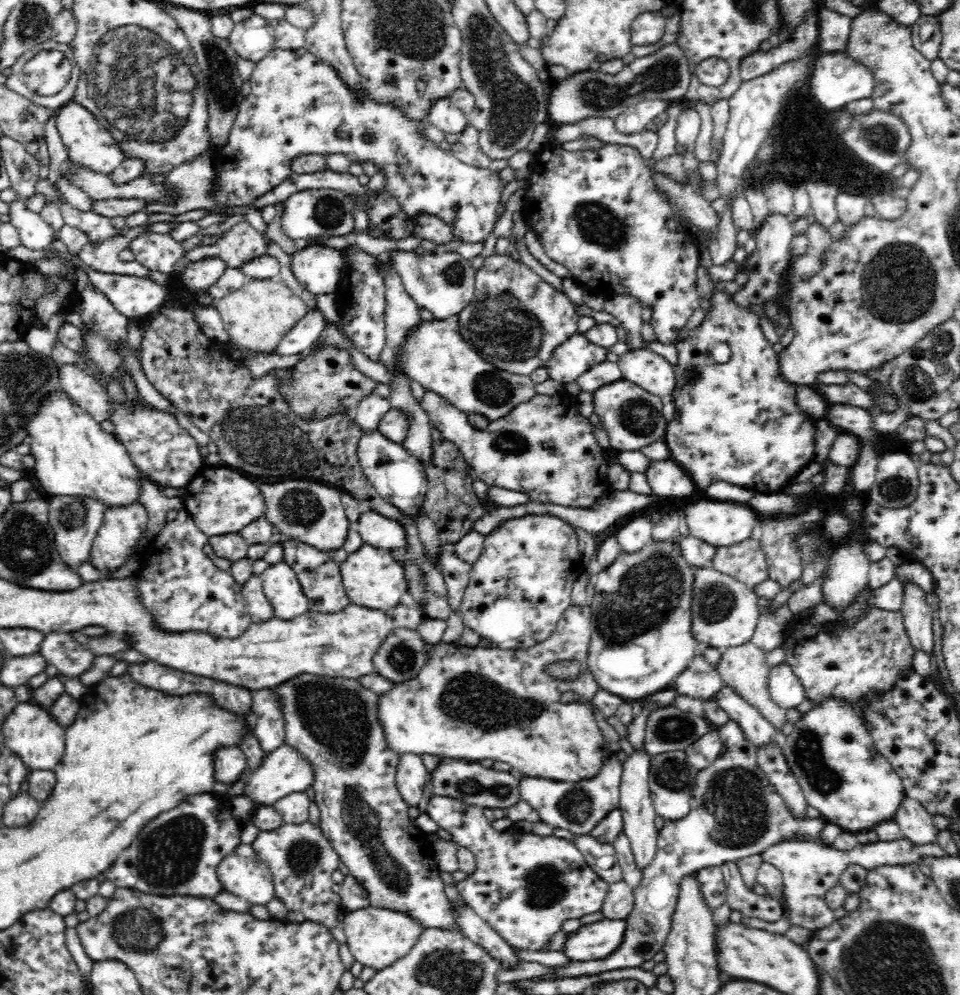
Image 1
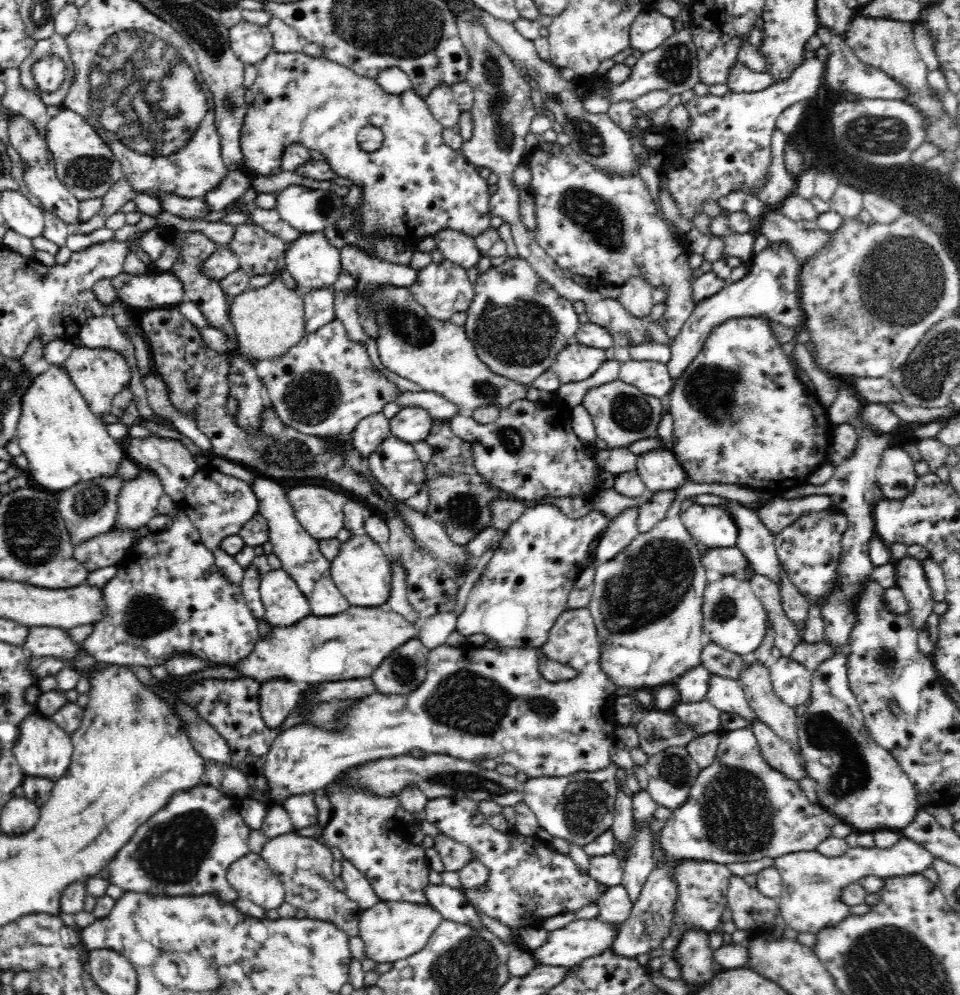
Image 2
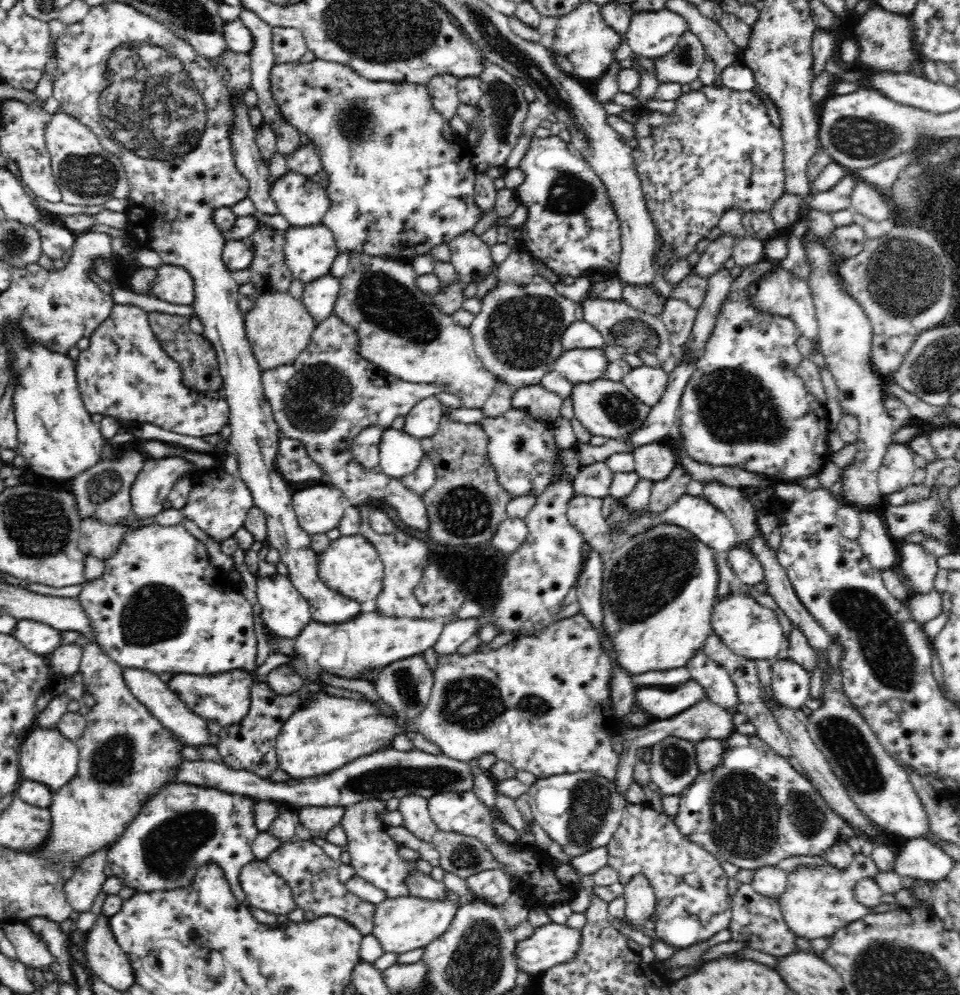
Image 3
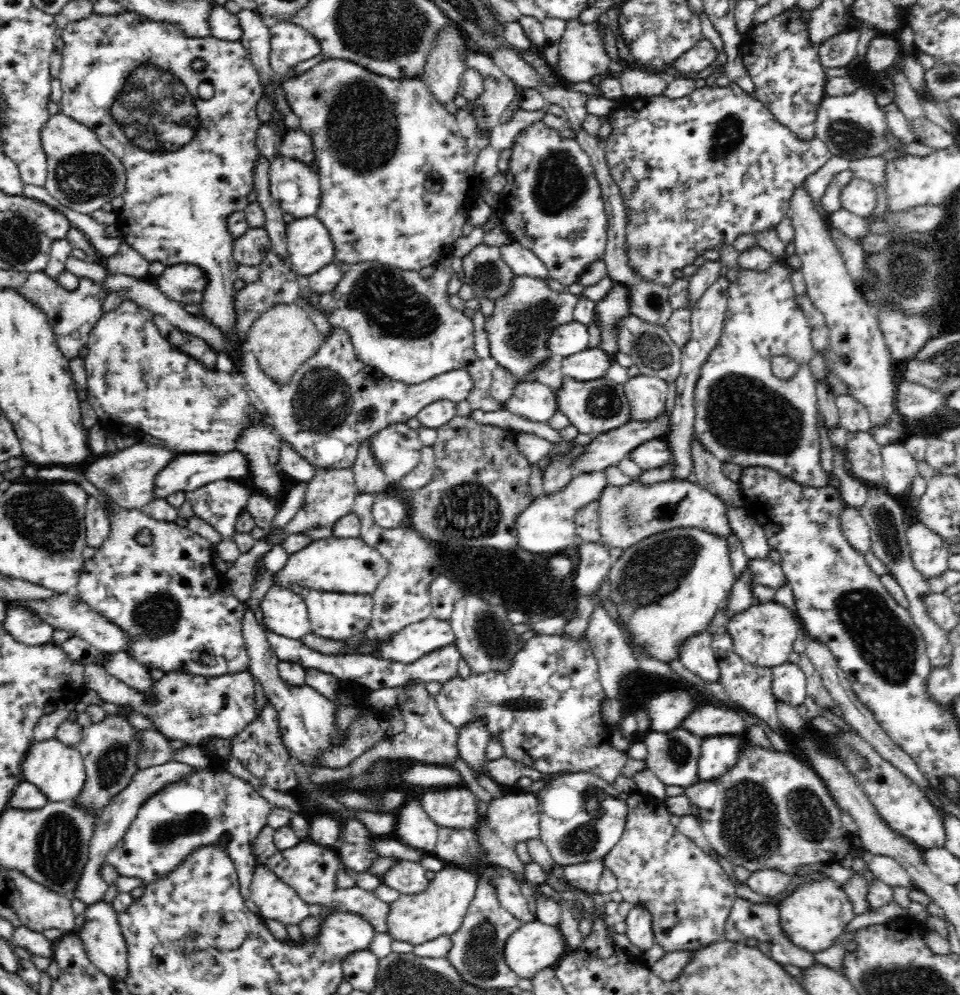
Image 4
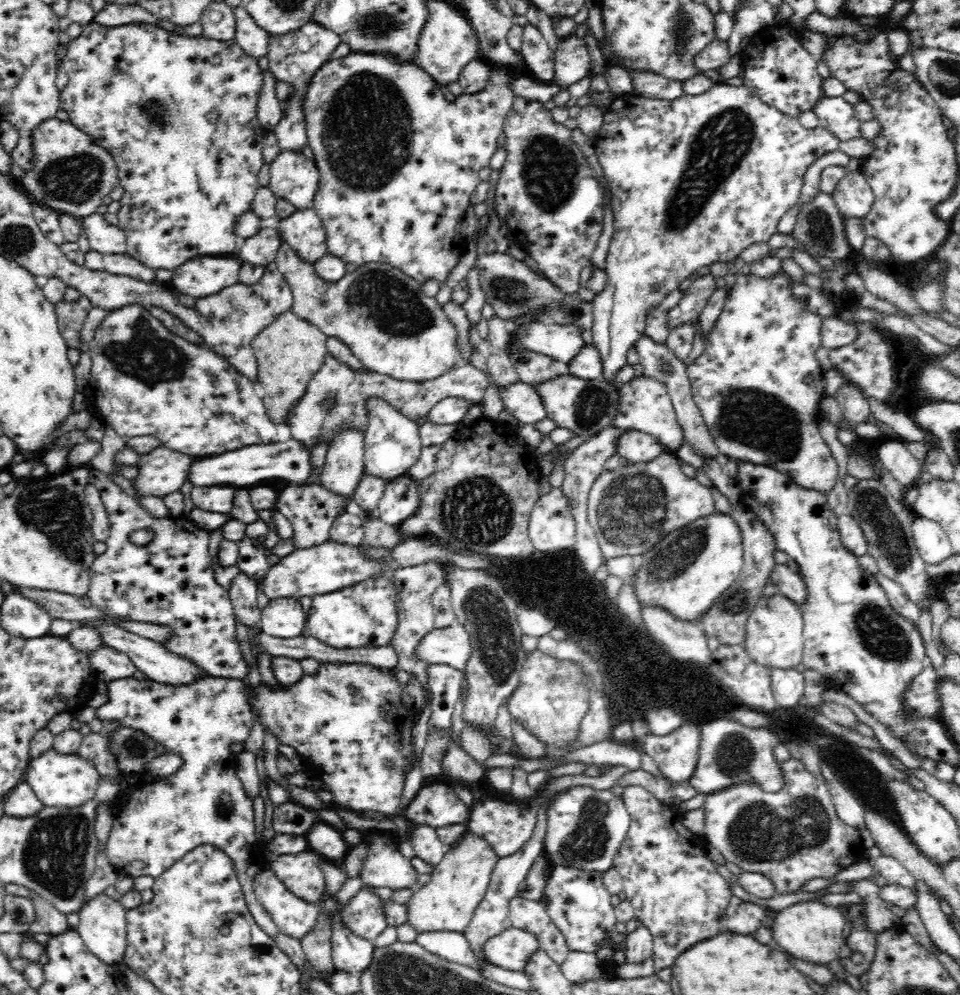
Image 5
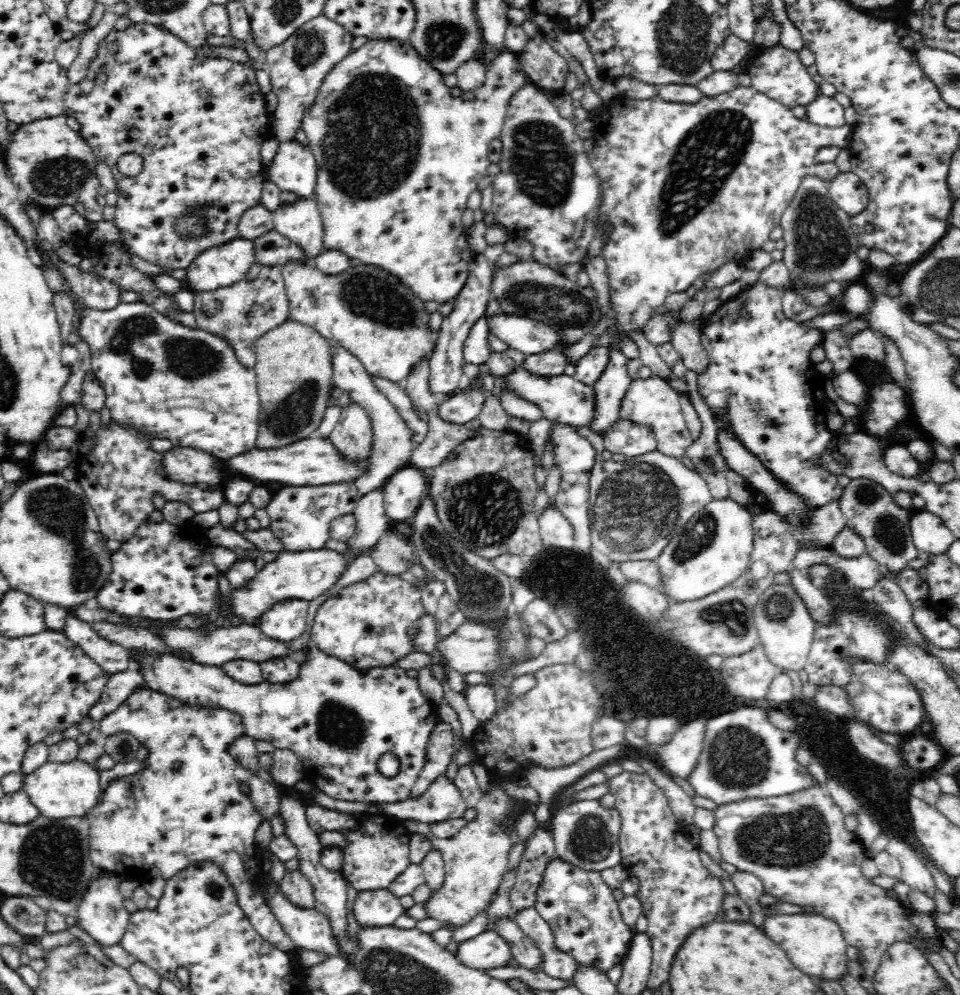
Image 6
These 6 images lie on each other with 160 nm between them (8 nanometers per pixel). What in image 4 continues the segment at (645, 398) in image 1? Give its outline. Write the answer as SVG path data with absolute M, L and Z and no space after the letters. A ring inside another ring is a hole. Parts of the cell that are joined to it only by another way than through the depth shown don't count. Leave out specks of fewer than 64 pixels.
M568 377L556 388L558 409L580 434L602 434L624 426L631 420L631 411L622 384L616 384L608 377L579 382Z

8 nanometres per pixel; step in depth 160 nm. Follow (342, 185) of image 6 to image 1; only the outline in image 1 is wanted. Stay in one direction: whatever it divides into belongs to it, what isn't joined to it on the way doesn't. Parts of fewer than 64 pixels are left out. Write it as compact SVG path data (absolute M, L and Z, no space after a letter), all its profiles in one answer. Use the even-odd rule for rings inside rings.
M304 47L271 50L268 56L256 63L250 84L251 91L240 103L227 145L213 157L214 177L221 186L215 192L214 200L224 204L222 208L251 205L255 198L282 184L291 174L291 164L296 156L344 154L351 163L362 165L371 162L376 166L376 172L384 175L383 190L396 197L400 209L412 219L412 223L415 224L415 218L426 213L449 224L455 238L460 241L480 242L490 236L503 211L500 205L500 176L489 168L466 164L458 160L451 150L445 151L438 143L428 141L427 119L412 120L401 108L389 102L380 104L372 100L364 86L354 92L341 80L333 66L310 54ZM367 132L376 135L372 144L362 140L362 135Z

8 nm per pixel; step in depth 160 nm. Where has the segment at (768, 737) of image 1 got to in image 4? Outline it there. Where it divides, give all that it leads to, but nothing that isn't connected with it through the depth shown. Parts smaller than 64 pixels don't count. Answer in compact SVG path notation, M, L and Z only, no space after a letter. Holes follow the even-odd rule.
M707 630L696 632L694 636L688 636L684 642L680 642L678 656L690 672L698 674L700 678L708 682L718 682L720 669L718 669L718 659L711 645L712 639L713 636Z

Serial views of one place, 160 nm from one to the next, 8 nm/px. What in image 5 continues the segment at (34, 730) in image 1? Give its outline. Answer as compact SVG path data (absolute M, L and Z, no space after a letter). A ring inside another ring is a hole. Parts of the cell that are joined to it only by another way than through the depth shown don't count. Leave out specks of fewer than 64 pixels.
M47 750L31 759L25 772L24 782L28 783L43 807L74 808L86 804L95 797L101 774L95 766L79 754L64 754Z

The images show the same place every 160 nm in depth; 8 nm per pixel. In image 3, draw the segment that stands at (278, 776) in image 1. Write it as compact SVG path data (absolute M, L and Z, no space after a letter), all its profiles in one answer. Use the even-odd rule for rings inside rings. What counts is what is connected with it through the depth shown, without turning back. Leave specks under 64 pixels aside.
M576 614L566 620L551 622L546 628L542 628L538 634L518 635L513 641L486 652L474 651L468 656L461 656L458 653L450 656L440 657L436 671L433 674L433 687L429 696L429 703L425 709L411 723L404 723L404 728L420 732L424 738L434 742L440 747L443 754L457 761L467 762L472 758L478 758L484 752L490 752L498 759L513 764L517 770L532 772L538 779L548 778L552 775L574 774L577 772L593 772L614 782L618 770L619 754L612 747L612 736L621 730L620 721L612 712L612 701L610 701L610 672L612 663L606 651L600 645L598 631L590 625L588 620L581 614ZM314 692L292 712L290 718L285 720L276 739L276 752L279 768L287 772L291 778L311 778L323 774L330 774L334 770L352 762L360 756L372 754L378 750L386 749L388 740L396 734L402 734L401 721L397 718L383 716L370 701L354 701L350 698L336 697L324 692Z

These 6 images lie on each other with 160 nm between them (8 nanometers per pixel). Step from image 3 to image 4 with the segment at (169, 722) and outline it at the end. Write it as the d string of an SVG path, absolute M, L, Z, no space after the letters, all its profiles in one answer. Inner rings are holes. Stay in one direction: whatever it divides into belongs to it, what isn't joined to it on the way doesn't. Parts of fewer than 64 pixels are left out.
M120 651L109 654L102 667L106 669L108 674L124 681L124 684L138 692L148 692L154 684L154 681L150 679L150 675L148 675L149 669L145 664L138 662L127 652Z

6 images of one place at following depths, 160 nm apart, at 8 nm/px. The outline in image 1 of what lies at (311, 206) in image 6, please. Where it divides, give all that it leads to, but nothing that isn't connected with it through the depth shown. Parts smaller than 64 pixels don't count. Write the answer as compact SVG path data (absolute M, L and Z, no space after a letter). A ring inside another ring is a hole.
M308 244L299 246L298 250L291 254L291 271L304 289L312 294L332 294L339 286L346 267L345 258L341 250L324 244Z

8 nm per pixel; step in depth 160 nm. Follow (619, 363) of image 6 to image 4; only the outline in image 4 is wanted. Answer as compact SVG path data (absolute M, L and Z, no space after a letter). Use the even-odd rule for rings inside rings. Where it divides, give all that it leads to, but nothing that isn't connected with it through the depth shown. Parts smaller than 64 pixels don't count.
M729 82L726 86L715 85L713 87L697 88L684 98L668 98L663 94L658 94L637 99L624 95L620 100L616 100L614 110L603 118L612 129L609 138L606 140L604 158L608 169L610 169L610 175L618 185L620 195L622 195L624 201L628 265L642 279L668 288L678 278L678 275L682 275L683 268L694 264L694 260L707 250L716 249L719 252L724 248L732 249L733 242L743 234L755 236L755 234L762 231L774 230L789 212L791 198L795 195L796 189L802 187L807 176L814 174L832 156L828 145L824 141L816 136L811 140L796 137L792 130L776 120L771 110L762 101L732 82ZM612 280L612 286L606 292L606 296L595 304L592 322L600 330L601 340L598 348L608 355L612 362L620 353L620 345L618 345L620 342L620 321L628 315L632 315L630 295L631 288L627 284Z

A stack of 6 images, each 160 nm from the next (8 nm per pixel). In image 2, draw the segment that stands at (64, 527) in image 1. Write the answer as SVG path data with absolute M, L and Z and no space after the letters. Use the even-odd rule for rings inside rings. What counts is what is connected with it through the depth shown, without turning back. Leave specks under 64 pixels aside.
M113 475L112 477L97 477L88 482L74 484L74 486L57 493L58 510L65 518L66 528L68 528L74 546L92 538L92 536L115 528L118 516L117 498L123 486L122 476Z

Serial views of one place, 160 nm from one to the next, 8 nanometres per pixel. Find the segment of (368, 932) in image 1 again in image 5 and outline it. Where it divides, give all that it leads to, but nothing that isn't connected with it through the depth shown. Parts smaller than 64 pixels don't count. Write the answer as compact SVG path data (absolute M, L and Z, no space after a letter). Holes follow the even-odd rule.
M468 830L463 838L454 846L447 846L448 853L445 858L432 868L432 880L424 887L418 887L409 901L408 924L420 932L434 932L445 930L450 932L463 932L471 921L471 916L478 908L480 901L484 900L492 871L498 864L498 854L492 846L472 831Z

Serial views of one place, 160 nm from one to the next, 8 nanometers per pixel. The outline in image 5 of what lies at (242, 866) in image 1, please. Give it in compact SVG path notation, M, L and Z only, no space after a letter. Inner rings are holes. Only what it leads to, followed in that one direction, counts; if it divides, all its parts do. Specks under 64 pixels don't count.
M269 867L262 868L255 877L254 891L279 932L298 941L314 928L321 915L319 904L304 901L288 891Z

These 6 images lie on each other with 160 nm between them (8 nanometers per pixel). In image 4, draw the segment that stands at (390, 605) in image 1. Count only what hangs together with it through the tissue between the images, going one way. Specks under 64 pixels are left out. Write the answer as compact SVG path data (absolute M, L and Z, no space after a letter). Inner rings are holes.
M334 536L308 543L296 553L289 554L282 570L272 575L272 586L290 589L294 584L303 589L327 593L370 594L388 574L388 561L361 538Z

